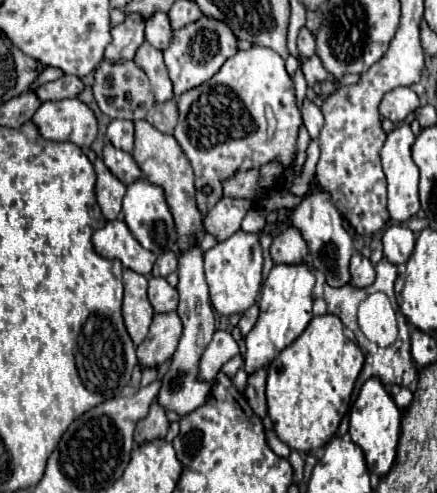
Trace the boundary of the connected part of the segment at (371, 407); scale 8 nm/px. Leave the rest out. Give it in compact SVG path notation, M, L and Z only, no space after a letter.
M370 378L364 382L364 386L362 386L352 410L350 410L350 436L364 450L368 468L378 476L388 474L388 470L394 464L396 448L398 448L400 410L378 378Z

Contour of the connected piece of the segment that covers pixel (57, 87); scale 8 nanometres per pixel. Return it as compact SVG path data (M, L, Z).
M62 76L54 82L48 82L36 90L38 98L42 102L46 100L66 100L66 98L78 98L84 90L84 82L78 76Z

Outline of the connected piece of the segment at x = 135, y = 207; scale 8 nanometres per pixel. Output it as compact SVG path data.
M140 178L136 182L132 182L126 190L126 196L124 196L124 222L126 226L130 228L130 232L134 234L134 238L150 252L154 254L162 254L164 250L174 250L176 248L176 240L178 240L178 234L176 234L176 228L174 228L174 220L172 220L172 214L170 214L170 208L166 204L166 196L164 196L164 190L156 184L152 184L150 180L146 178Z

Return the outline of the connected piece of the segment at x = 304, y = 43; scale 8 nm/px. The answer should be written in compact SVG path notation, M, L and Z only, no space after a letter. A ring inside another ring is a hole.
M302 28L300 34L298 34L298 60L306 60L306 58L312 58L316 54L316 42L314 42L314 36Z

